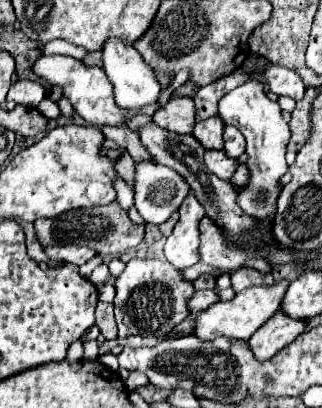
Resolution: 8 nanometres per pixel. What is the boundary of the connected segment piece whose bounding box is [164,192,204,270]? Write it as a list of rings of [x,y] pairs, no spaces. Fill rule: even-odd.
[[[188,192],[186,200],[179,208],[178,224],[164,244],[166,260],[178,270],[184,270],[198,262],[198,222],[202,216],[202,204],[196,200],[194,192]]]

